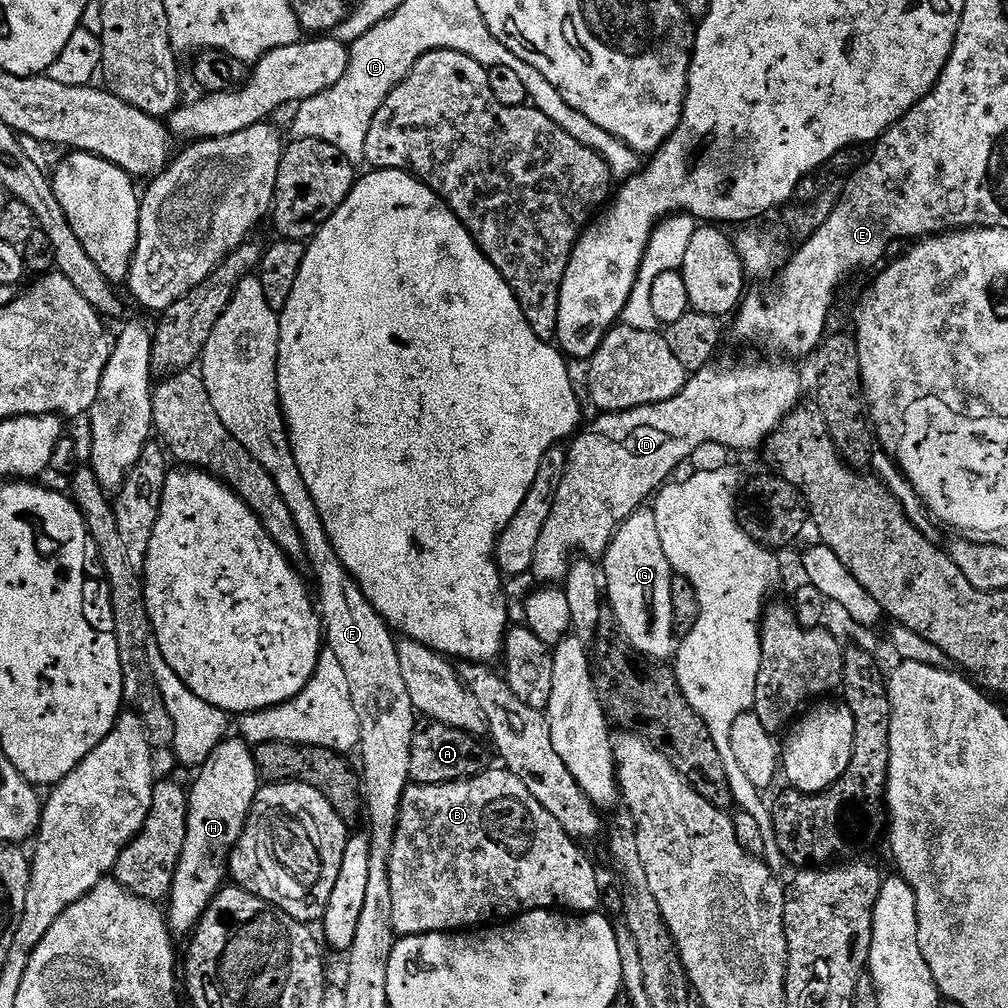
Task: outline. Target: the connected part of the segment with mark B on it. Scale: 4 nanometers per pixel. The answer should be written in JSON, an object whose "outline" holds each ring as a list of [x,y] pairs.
{"outline":[[[497,766],[496,769],[485,770],[468,780],[455,780],[449,784],[418,784],[409,783],[402,798],[402,806],[396,823],[394,834],[394,846],[390,850],[390,862],[388,873],[390,874],[390,902],[392,903],[392,928],[397,937],[425,936],[431,932],[451,932],[453,934],[461,930],[472,930],[477,926],[488,926],[493,922],[504,922],[509,918],[515,918],[522,912],[533,912],[539,908],[549,910],[563,910],[569,914],[587,914],[595,912],[602,904],[602,883],[596,877],[596,868],[592,860],[583,852],[581,845],[566,834],[562,826],[526,790],[526,786],[512,772]]]}

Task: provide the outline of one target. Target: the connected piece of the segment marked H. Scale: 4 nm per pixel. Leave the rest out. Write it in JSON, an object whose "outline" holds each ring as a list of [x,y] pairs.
{"outline":[[[225,738],[214,754],[206,758],[190,784],[186,842],[182,842],[172,892],[166,901],[168,927],[177,937],[187,937],[195,929],[212,899],[225,887],[228,860],[262,787],[253,745],[243,738],[232,739]]]}

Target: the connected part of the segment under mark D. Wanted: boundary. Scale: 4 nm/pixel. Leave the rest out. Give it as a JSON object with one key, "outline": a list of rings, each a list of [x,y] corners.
{"outline":[[[756,356],[720,363],[710,363],[701,372],[691,373],[684,389],[664,404],[647,404],[628,412],[606,412],[597,415],[593,424],[583,425],[582,431],[571,441],[568,469],[562,474],[562,486],[558,486],[558,494],[554,494],[554,510],[550,510],[550,518],[546,518],[546,527],[534,550],[530,576],[537,580],[537,585],[556,586],[567,580],[570,561],[577,554],[584,558],[603,557],[622,522],[645,507],[664,487],[671,477],[668,475],[679,464],[687,465],[699,447],[717,443],[733,453],[748,452],[759,444],[761,447],[784,417],[801,403],[800,376],[788,365],[791,363],[775,364]]]}

